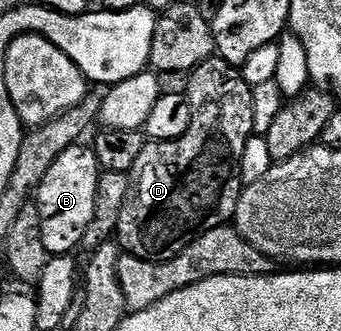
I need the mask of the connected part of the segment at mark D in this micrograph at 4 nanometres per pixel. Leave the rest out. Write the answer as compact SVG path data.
M221 57L204 61L195 71L189 72L189 74L190 84L185 97L190 102L190 108L192 109L192 125L188 125L188 133L184 133L184 137L179 139L147 142L144 153L140 153L140 161L136 161L133 172L130 175L130 196L124 205L124 213L120 213L120 225L118 226L116 242L125 254L135 255L144 261L156 261L157 263L168 261L172 257L184 253L184 249L188 249L188 245L192 245L192 241L196 241L201 235L208 233L208 229L227 226L234 218L238 202L244 190L242 174L238 166L240 165L240 157L244 157L244 145L254 135L251 86L246 83L245 77L242 76L239 68L233 67L227 59Z

